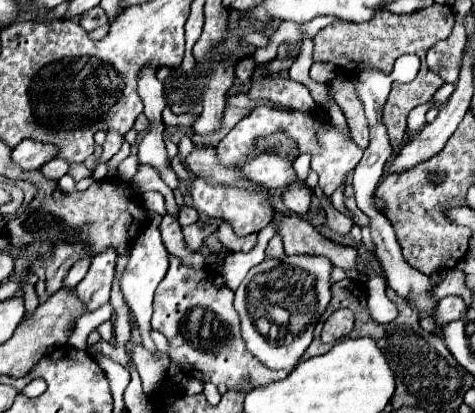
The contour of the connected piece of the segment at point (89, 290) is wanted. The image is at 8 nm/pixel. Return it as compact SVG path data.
M113 247L95 255L85 279L75 287L75 293L79 295L79 299L85 301L89 311L95 311L97 307L109 301L111 283L115 275L115 259L117 251Z

